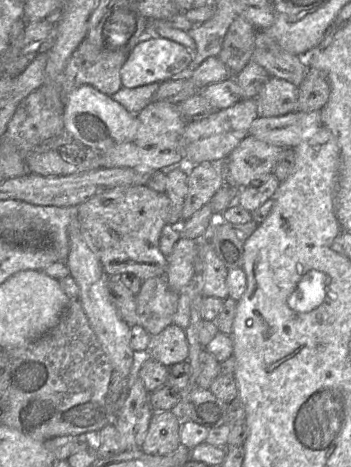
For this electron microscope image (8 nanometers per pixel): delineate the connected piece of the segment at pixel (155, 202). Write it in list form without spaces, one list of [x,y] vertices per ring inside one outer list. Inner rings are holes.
[[[147,185],[121,186],[99,192],[78,205],[74,211],[87,245],[108,276],[117,279],[122,274],[133,274],[145,281],[165,274],[167,258],[159,247],[162,229],[168,224],[170,215],[170,200],[165,193],[152,190]]]

